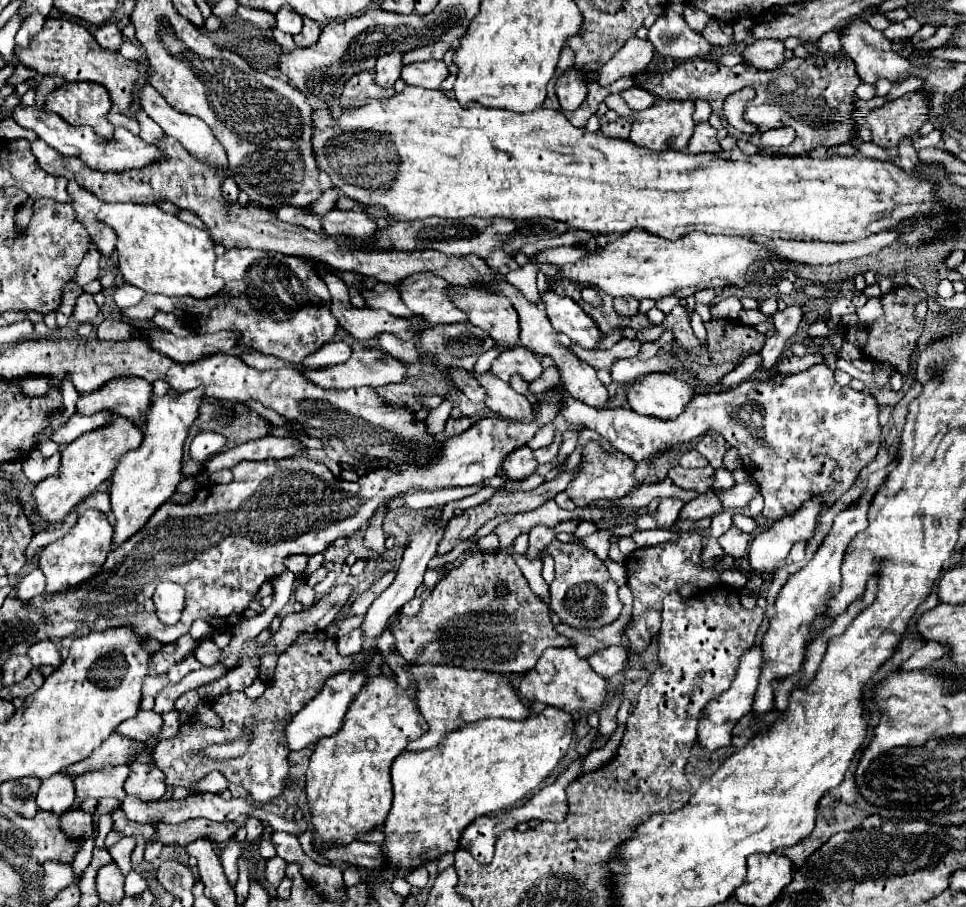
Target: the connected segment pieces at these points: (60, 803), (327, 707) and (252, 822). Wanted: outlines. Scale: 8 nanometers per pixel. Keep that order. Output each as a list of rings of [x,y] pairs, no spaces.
[[[66,774],[50,776],[42,780],[42,786],[36,796],[36,804],[40,810],[48,810],[54,814],[62,814],[74,806],[76,794],[72,788],[72,780]]]
[[[344,672],[344,674],[336,674],[330,680],[326,680],[322,692],[306,704],[306,708],[302,708],[296,716],[292,716],[290,724],[286,726],[286,746],[290,752],[302,750],[312,746],[314,742],[318,742],[324,736],[332,736],[334,732],[338,732],[344,714],[352,702],[352,698],[360,692],[360,688],[364,686],[364,676],[360,676],[360,672]]]
[[[252,816],[247,817],[245,828],[247,836],[244,842],[249,844],[257,841],[263,832],[262,822]]]

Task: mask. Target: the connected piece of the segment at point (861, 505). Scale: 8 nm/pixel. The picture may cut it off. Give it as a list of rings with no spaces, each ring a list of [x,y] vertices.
[[[866,488],[858,500],[854,500],[848,508],[844,508],[836,516],[832,530],[828,532],[828,536],[824,538],[824,542],[816,550],[814,558],[802,570],[792,574],[788,578],[788,582],[784,584],[784,588],[780,590],[780,594],[776,598],[776,606],[774,606],[774,616],[772,616],[770,626],[768,626],[764,640],[762,640],[762,644],[764,644],[764,672],[760,676],[760,684],[758,684],[758,692],[756,692],[754,708],[752,708],[756,714],[764,714],[764,712],[774,708],[772,680],[778,680],[778,678],[784,678],[784,676],[798,672],[798,668],[804,660],[804,648],[812,640],[814,622],[820,616],[824,616],[828,600],[832,600],[840,592],[842,556],[844,556],[850,540],[868,526],[868,508],[870,508],[876,492],[878,492],[878,488]]]

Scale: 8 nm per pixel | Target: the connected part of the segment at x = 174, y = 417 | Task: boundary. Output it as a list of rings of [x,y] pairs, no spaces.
[[[198,388],[198,390],[184,392],[178,398],[156,396],[156,400],[152,402],[152,412],[148,414],[148,420],[146,420],[144,442],[140,444],[140,448],[126,452],[112,474],[110,504],[116,516],[116,528],[114,528],[114,540],[112,540],[114,548],[118,548],[130,536],[134,536],[156,512],[156,508],[172,496],[178,482],[184,478],[180,472],[182,444],[188,436],[192,422],[198,416],[198,410],[202,406],[202,396],[204,392],[200,392]]]

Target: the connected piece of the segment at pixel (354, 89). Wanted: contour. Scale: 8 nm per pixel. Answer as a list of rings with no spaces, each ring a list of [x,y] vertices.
[[[364,70],[344,82],[344,88],[342,88],[342,94],[338,96],[338,100],[346,110],[352,110],[352,108],[364,106],[368,102],[368,98],[386,100],[392,94],[394,94],[392,88],[380,88],[372,82],[372,70]]]

